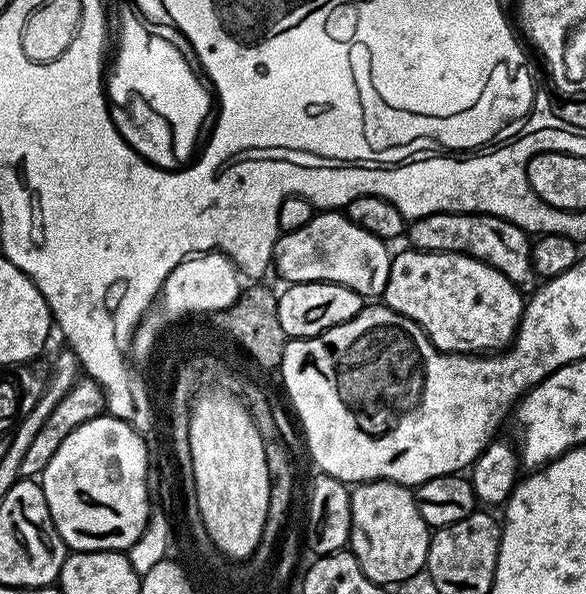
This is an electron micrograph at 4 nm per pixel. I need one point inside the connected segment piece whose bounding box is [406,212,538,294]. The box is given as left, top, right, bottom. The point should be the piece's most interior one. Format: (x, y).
(499, 243)

